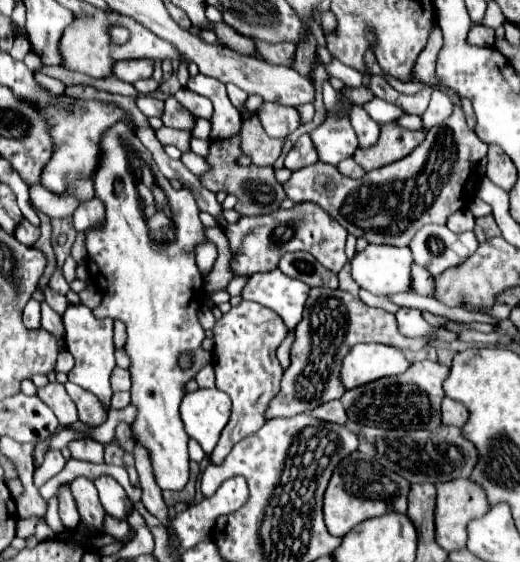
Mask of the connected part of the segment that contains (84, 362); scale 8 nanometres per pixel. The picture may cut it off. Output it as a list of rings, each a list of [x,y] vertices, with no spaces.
[[[69,306],[63,314],[63,324],[65,324],[65,344],[67,350],[75,358],[73,370],[67,374],[69,382],[93,392],[105,410],[111,408],[111,396],[113,390],[109,386],[109,376],[111,370],[115,368],[115,346],[113,346],[113,318],[95,318],[93,312],[87,306]]]

